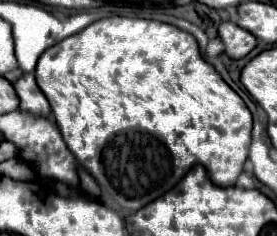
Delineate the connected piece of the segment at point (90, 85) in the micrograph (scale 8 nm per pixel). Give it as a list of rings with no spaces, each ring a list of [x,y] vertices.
[[[121,16],[101,18],[101,20],[93,22],[89,28],[81,30],[77,36],[71,36],[69,40],[55,44],[53,48],[49,48],[49,52],[43,52],[41,60],[37,62],[35,76],[37,76],[39,88],[43,90],[43,94],[47,96],[47,100],[51,104],[53,118],[57,122],[57,128],[65,140],[67,148],[73,152],[73,156],[79,160],[79,164],[97,180],[101,190],[107,196],[111,196],[111,200],[115,204],[119,204],[121,208],[125,208],[127,212],[137,212],[143,206],[147,206],[149,202],[153,202],[155,198],[169,192],[193,164],[203,164],[207,168],[209,176],[217,182],[217,186],[235,186],[239,174],[243,172],[243,164],[249,156],[249,146],[251,146],[251,120],[253,120],[251,112],[245,106],[245,102],[241,100],[241,96],[229,84],[225,84],[225,80],[219,76],[219,72],[203,60],[197,40],[191,34],[179,30],[177,26],[157,22],[157,20],[143,20],[143,18],[121,18]]]

